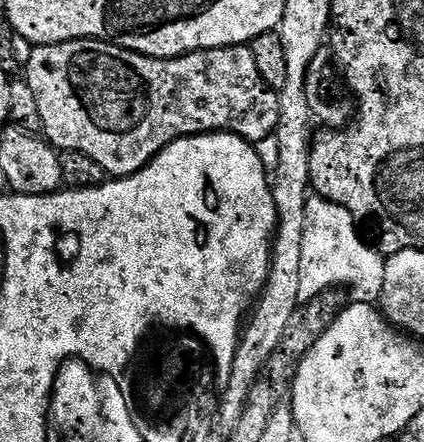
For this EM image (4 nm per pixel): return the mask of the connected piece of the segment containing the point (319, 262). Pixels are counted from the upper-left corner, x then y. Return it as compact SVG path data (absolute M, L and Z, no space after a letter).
M311 196L305 203L303 251L300 265L301 293L303 302L303 286L307 286L310 299L325 293L338 290L341 286L361 284L369 276L371 283L378 285L384 280L386 259L379 256L367 246L359 234L356 215L343 206L327 199Z

